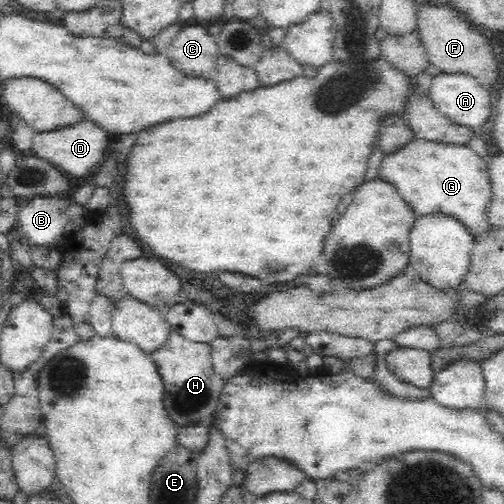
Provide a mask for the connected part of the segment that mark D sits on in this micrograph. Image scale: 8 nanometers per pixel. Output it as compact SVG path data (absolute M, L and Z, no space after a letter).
M84 118L60 129L36 134L31 153L51 162L66 177L80 180L80 178L84 178L88 174L96 175L99 172L101 164L106 161L106 154L110 150L110 139L112 137L110 134L96 121Z

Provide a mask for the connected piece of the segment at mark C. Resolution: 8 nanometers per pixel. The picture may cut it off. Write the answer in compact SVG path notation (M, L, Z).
M199 23L180 27L165 54L173 66L202 78L213 78L219 53L216 36Z

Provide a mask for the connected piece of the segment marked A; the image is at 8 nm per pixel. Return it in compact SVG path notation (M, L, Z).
M441 72L432 78L428 95L442 113L470 129L480 129L490 112L490 93L474 77Z

